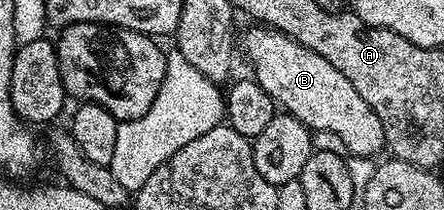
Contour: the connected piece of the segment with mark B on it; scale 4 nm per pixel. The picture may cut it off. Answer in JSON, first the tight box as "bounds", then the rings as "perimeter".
{"bounds":[241,28,387,159],"perimeter":[[[255,28],[259,29],[249,30],[244,37],[242,34],[241,49],[242,52],[243,49],[247,52],[247,61],[251,64],[252,71],[255,72],[252,73],[253,80],[273,98],[280,110],[292,113],[312,131],[337,135],[337,139],[341,139],[341,143],[345,143],[347,153],[351,157],[371,159],[374,158],[374,153],[384,152],[387,140],[385,139],[385,127],[381,127],[381,119],[377,119],[373,107],[369,107],[369,103],[365,103],[365,99],[361,99],[361,95],[357,95],[353,83],[349,83],[349,79],[345,79],[345,75],[341,75],[341,71],[337,71],[337,67],[333,67],[333,63],[321,59],[321,55],[317,55],[317,51],[299,45],[293,38],[280,33],[278,29]]]}

